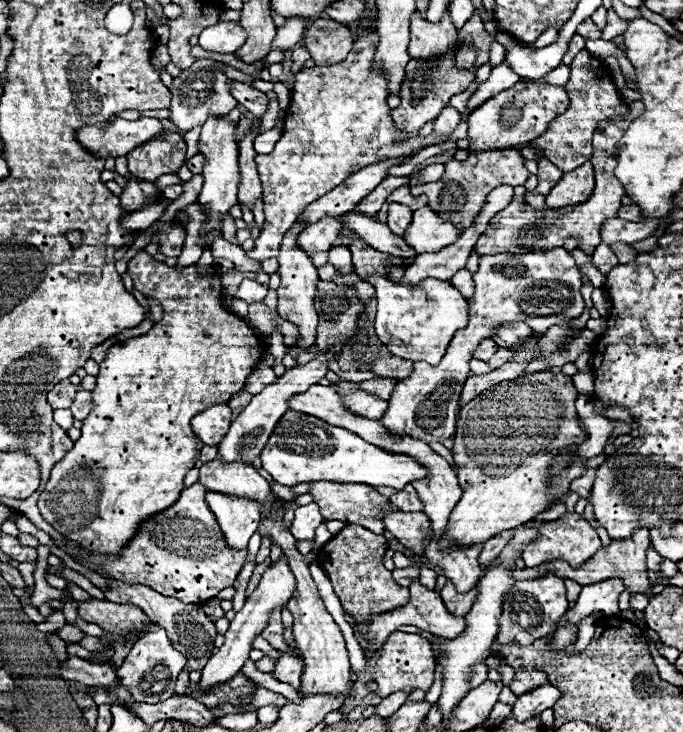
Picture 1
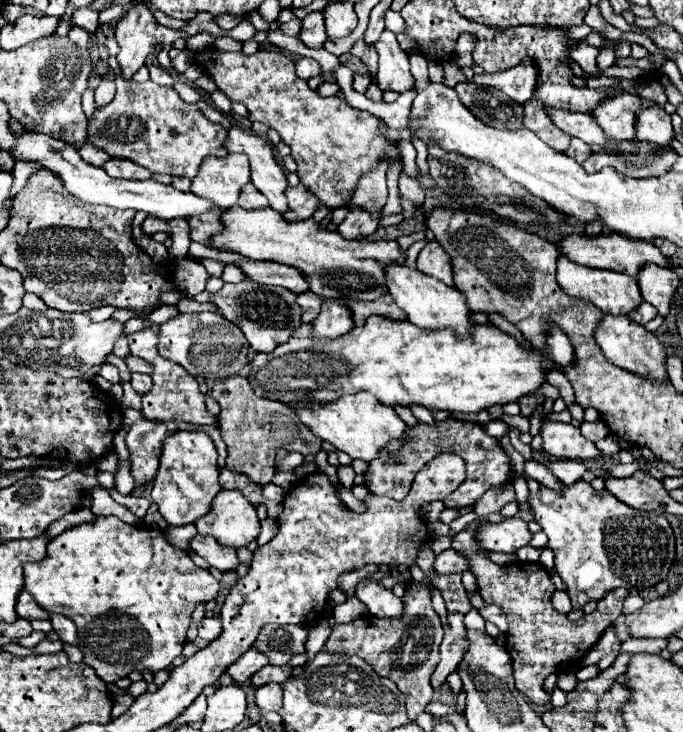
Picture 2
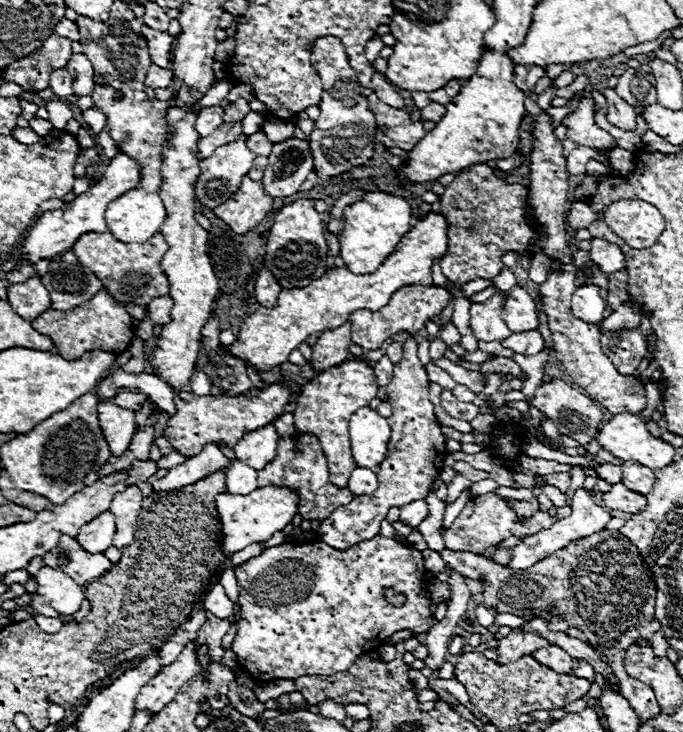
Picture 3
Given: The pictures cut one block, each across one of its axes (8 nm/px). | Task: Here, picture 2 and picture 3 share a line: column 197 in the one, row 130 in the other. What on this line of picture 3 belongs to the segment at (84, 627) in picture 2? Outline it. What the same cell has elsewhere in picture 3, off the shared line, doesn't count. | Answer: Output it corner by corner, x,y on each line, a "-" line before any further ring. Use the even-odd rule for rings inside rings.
582,98
578,108
564,118
566,126
566,138
570,138
574,144
584,144
592,148
614,148
618,144
616,138
612,138
606,130
598,128
594,120
594,100

